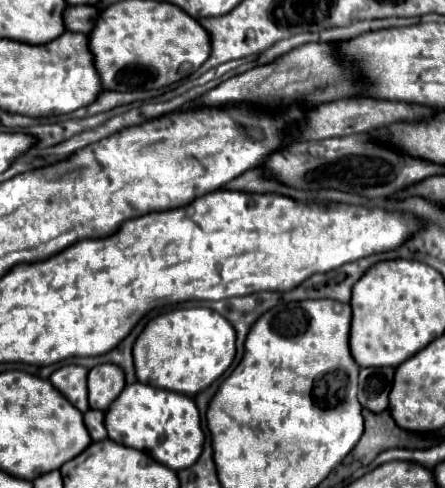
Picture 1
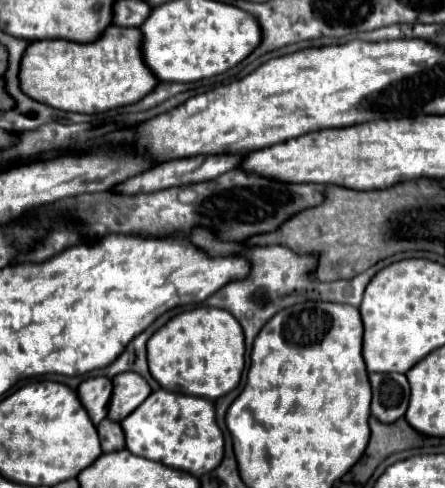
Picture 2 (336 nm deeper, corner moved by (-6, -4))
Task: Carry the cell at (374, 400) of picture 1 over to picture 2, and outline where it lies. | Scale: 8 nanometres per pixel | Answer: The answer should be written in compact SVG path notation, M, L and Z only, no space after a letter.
M371 373L373 401L371 413L381 423L393 423L405 415L409 403L409 383L401 373Z

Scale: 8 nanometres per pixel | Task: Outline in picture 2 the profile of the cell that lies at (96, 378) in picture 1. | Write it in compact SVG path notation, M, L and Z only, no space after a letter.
M127 371L127 373L115 375L107 417L117 423L123 421L133 409L137 409L147 399L149 393L151 393L151 387L139 373Z

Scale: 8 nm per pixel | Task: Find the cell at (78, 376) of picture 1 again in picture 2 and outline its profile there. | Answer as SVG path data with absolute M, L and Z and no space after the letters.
M103 375L89 377L77 387L79 401L83 403L83 407L87 409L89 417L95 425L99 425L99 421L103 421L107 415L107 401L111 397L111 389L113 389L111 379L103 377Z

